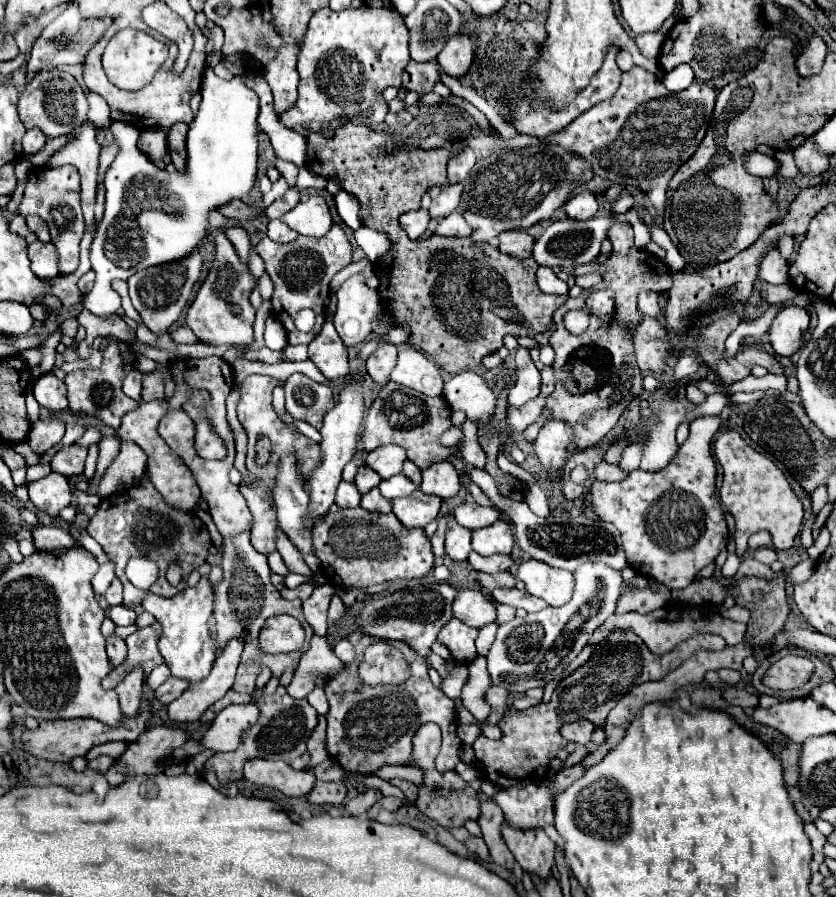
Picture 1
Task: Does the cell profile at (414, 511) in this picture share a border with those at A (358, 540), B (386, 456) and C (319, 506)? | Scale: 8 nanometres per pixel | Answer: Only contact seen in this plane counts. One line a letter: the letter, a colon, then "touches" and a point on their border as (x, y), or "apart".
A: touches (403, 524)
B: apart
C: apart

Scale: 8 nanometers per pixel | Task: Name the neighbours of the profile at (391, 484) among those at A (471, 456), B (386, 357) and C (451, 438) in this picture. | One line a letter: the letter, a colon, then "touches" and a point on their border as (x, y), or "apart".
A: apart
B: apart
C: apart

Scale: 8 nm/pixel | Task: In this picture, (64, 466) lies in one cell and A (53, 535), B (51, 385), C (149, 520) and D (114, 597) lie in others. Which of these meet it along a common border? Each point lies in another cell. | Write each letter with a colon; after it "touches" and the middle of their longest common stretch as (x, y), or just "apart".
A: apart
B: apart
C: apart
D: apart

